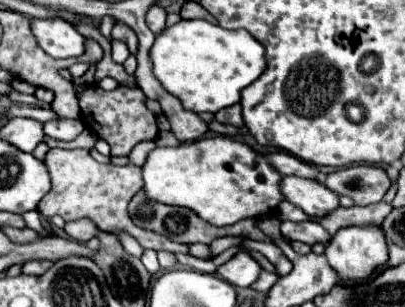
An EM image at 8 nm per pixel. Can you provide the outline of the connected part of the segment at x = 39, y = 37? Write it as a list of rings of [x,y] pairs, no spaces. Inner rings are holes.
[[[31,18],[31,32],[41,46],[53,58],[71,58],[83,54],[85,38],[63,18]]]

